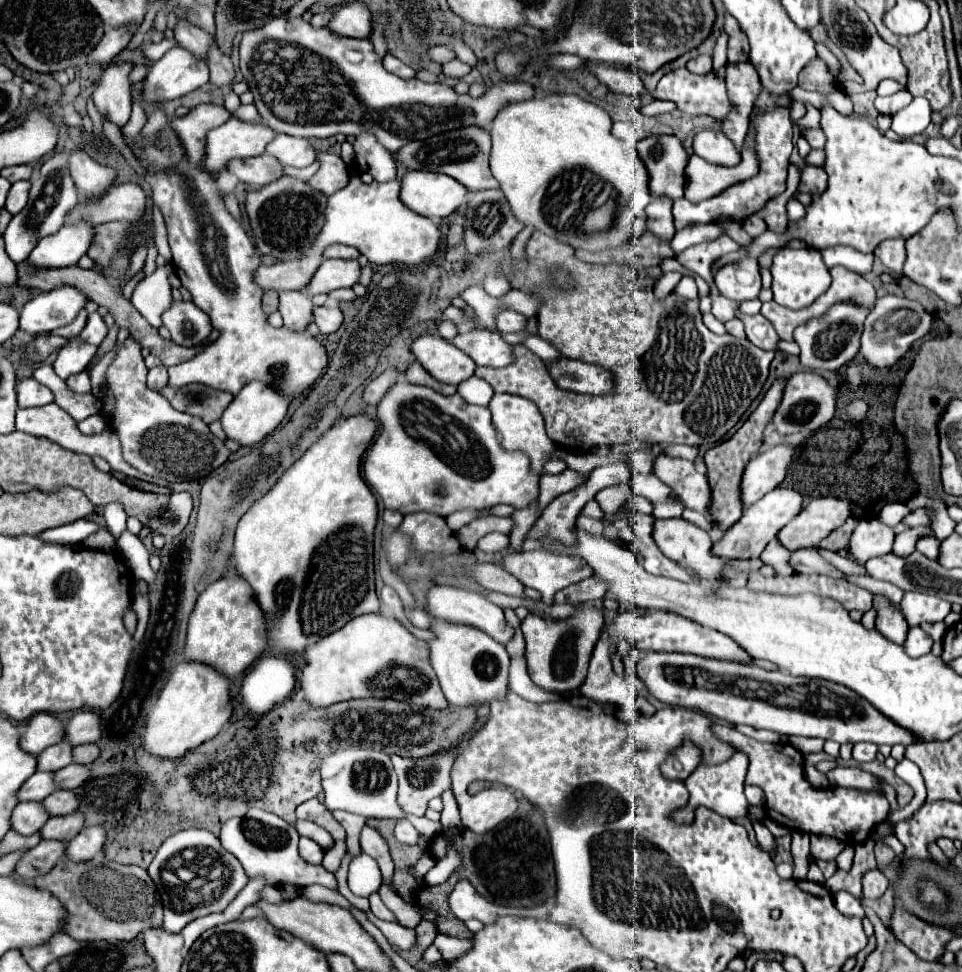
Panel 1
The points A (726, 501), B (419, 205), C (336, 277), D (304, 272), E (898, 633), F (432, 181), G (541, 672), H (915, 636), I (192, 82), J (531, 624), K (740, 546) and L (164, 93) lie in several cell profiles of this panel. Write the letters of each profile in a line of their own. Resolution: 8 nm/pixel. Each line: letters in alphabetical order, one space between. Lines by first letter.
A
B F
C
D
E
G J
H
I L
K

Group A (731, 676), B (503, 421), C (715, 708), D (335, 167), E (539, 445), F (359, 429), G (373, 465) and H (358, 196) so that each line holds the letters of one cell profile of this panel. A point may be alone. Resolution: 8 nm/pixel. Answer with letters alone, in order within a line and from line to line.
A C
B E
D
F
G
H

